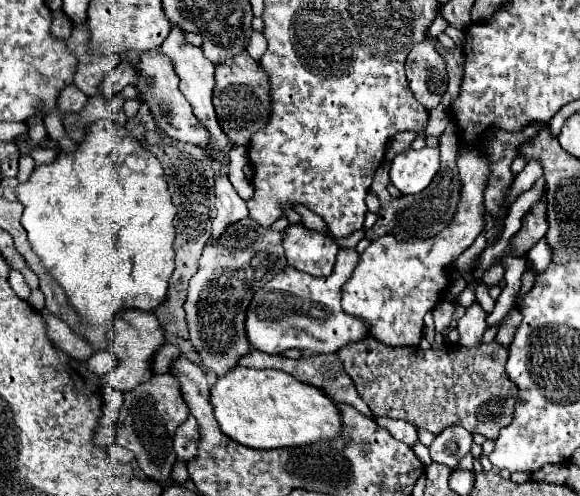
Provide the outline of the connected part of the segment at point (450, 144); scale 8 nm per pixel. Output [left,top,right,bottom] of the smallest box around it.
[366,121,462,241]

